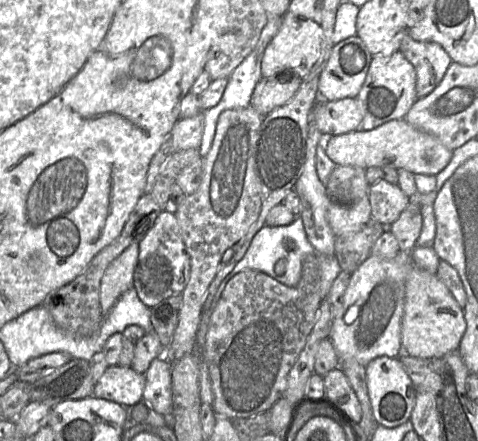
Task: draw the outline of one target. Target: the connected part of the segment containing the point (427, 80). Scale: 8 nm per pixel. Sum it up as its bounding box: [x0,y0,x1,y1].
[399,33,452,99]

